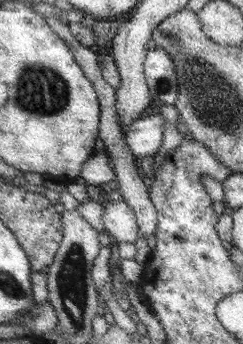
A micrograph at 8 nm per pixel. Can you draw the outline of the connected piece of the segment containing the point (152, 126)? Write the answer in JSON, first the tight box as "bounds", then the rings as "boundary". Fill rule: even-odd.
{"bounds":[126,107,163,156],"boundary":[[[153,107],[150,112],[141,118],[137,118],[126,132],[126,142],[134,153],[139,156],[155,156],[163,141],[163,120],[156,116]]]}

